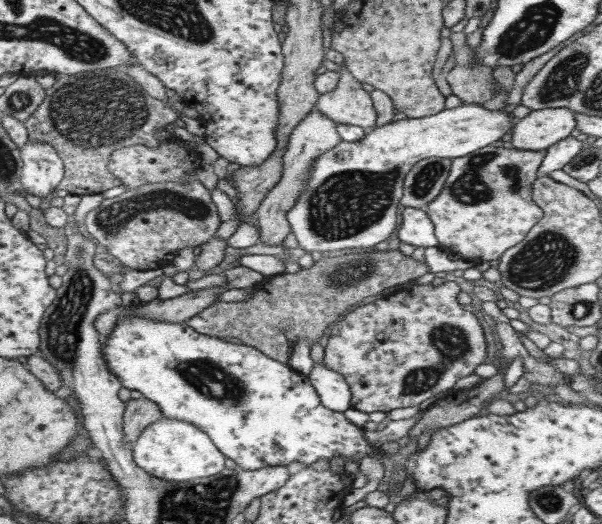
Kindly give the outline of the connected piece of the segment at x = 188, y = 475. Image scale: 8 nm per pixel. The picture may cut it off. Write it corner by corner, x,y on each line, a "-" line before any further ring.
161,418
149,424
132,446
133,460
147,474
171,483
211,477
224,471
225,454
199,428
178,419

